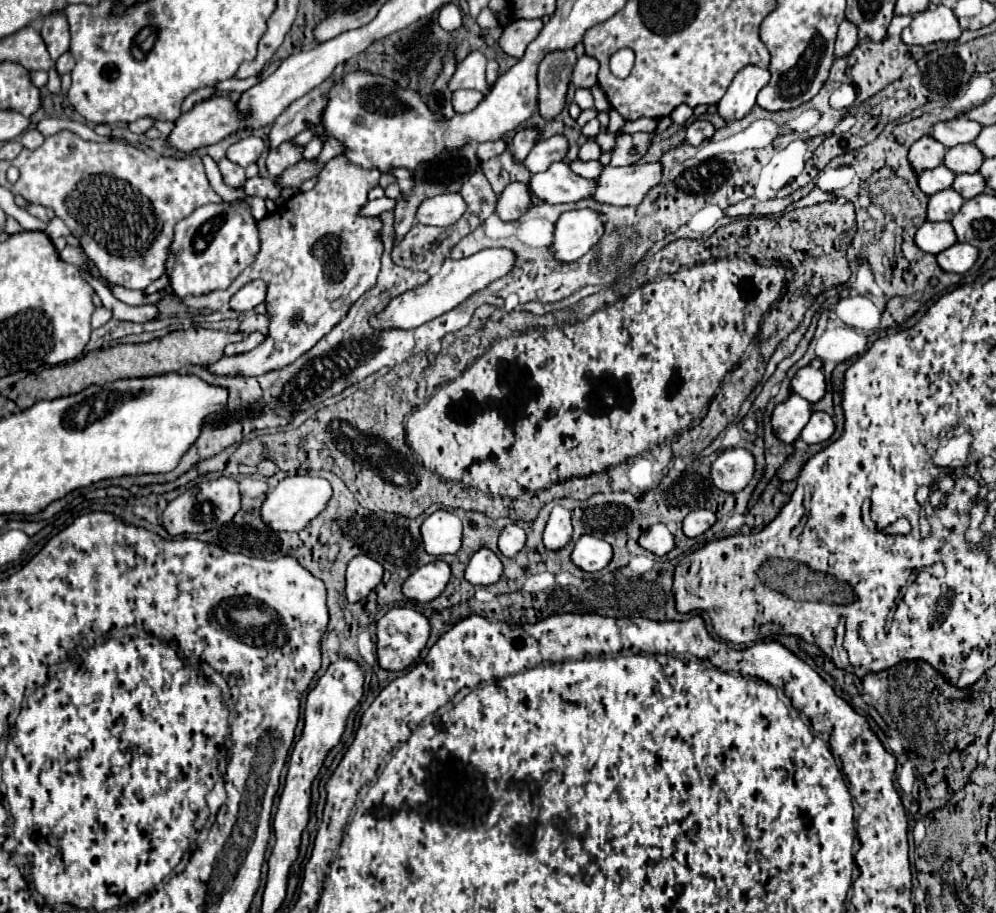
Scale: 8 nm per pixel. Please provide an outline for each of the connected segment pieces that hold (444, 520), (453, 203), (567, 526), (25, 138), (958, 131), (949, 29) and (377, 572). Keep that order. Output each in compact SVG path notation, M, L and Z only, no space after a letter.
M438 509L426 517L420 531L428 555L450 555L460 549L462 523L446 509Z
M442 193L424 199L416 211L416 219L422 225L446 227L456 223L464 211L466 211L466 203L460 197L460 193Z
M556 505L548 517L546 529L544 529L544 545L548 549L562 549L572 537L572 523L570 523L570 513Z
M28 129L28 131L22 133L20 143L22 143L26 149L38 149L38 147L44 143L44 135L42 135L38 129Z
M960 115L952 121L942 121L932 125L932 137L936 141L940 141L944 147L954 147L960 143L972 143L978 133L980 133L980 125L976 121L970 121L966 115Z
M946 5L926 9L914 15L912 25L904 29L902 41L906 45L928 45L936 41L956 41L962 35L962 27L954 11Z
M356 555L348 563L346 571L346 599L356 603L364 599L380 581L382 581L382 565L366 555Z

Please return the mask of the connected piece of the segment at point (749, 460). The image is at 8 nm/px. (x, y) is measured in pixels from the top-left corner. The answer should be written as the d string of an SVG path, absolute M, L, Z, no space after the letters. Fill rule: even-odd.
M746 449L722 451L710 467L710 477L720 491L742 491L754 475L754 457Z

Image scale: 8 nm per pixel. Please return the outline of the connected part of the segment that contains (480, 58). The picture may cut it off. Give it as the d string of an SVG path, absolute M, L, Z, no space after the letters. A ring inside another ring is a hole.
M472 51L464 61L460 61L448 87L450 91L478 89L482 93L488 93L488 85L484 81L484 55Z

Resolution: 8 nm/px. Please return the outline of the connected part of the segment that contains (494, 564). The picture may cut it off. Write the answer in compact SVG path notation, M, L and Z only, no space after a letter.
M486 547L478 549L466 567L466 579L474 585L492 585L500 579L500 575L502 575L500 559Z

